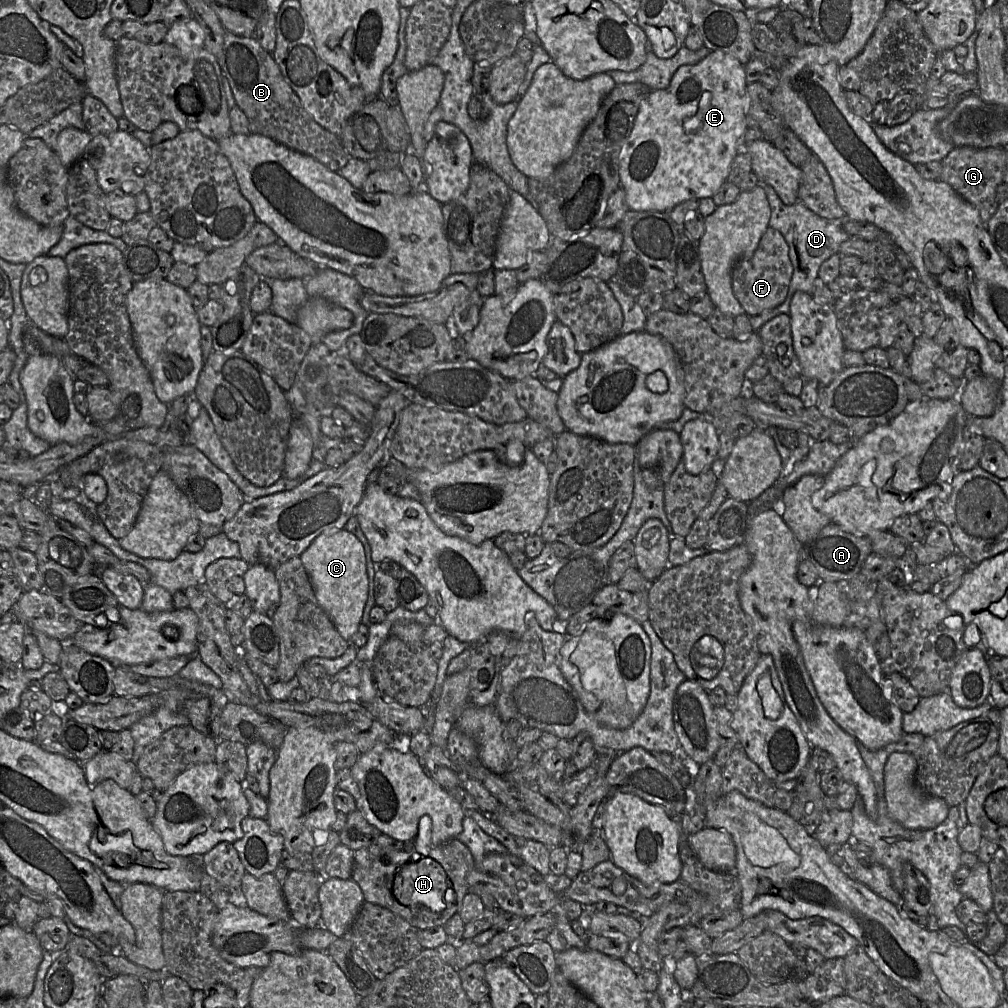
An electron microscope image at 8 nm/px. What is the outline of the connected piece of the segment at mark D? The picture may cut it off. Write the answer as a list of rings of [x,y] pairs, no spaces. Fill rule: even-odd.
[[[761,181],[757,185],[765,191],[770,205],[769,226],[777,229],[789,246],[789,258],[793,266],[793,275],[788,295],[793,295],[796,291],[812,294],[813,282],[818,277],[820,265],[830,256],[838,254],[840,245],[847,241],[850,236],[842,228],[842,221],[822,218],[807,208],[801,201],[793,205],[785,205],[771,186]]]

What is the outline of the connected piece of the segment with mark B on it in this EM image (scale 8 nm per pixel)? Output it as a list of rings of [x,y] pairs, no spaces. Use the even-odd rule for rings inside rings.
[[[225,33],[217,61],[227,79],[238,108],[245,114],[252,134],[272,139],[292,150],[311,156],[329,170],[343,168],[351,156],[340,137],[321,127],[302,107],[300,99],[283,78],[272,55],[253,37]]]

